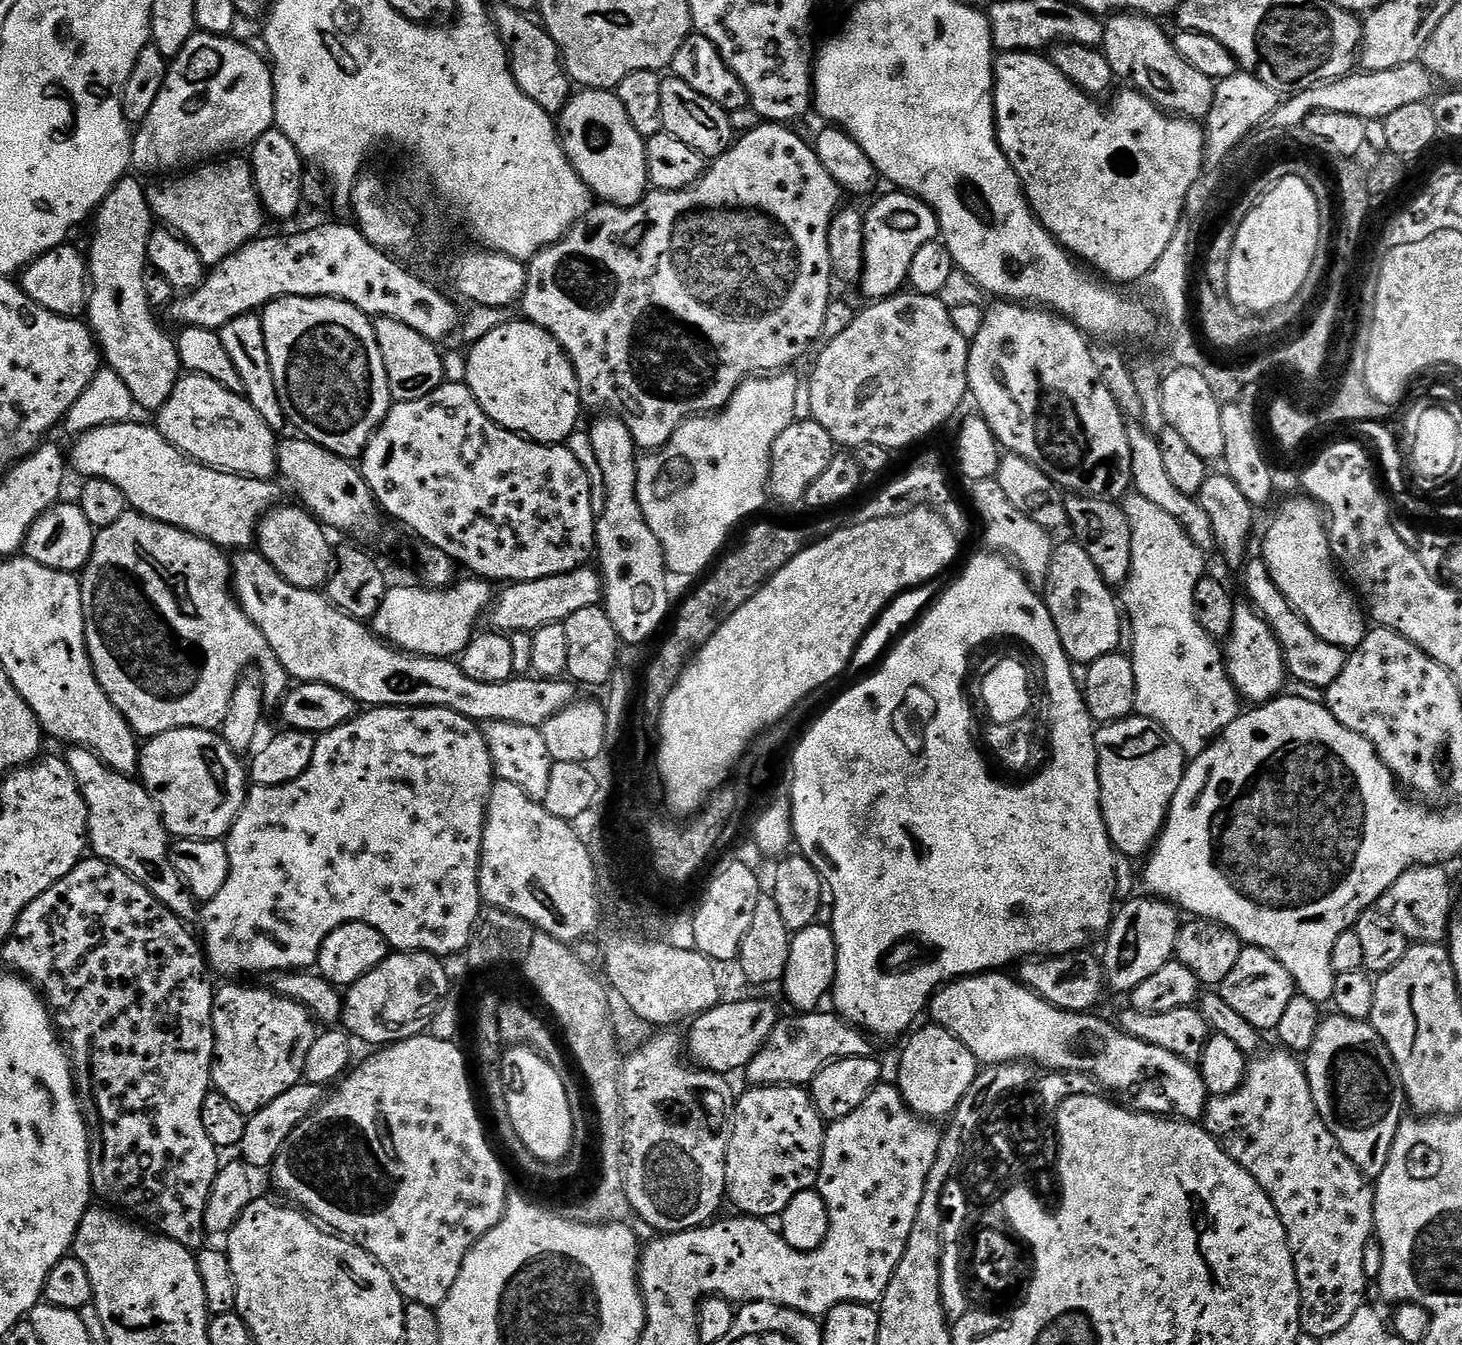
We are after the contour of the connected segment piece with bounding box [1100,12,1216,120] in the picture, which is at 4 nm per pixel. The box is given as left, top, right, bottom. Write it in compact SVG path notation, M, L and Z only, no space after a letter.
M1115 13L1105 23L1101 52L1110 63L1112 73L1117 79L1130 80L1137 91L1142 92L1163 110L1189 119L1205 119L1212 106L1215 81L1186 62L1178 54L1173 39L1170 36L1167 37L1157 24L1159 23L1153 17L1143 16L1140 13Z

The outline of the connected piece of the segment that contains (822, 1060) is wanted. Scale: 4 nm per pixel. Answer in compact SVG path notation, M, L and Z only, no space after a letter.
M824 1011L791 1014L792 1016L786 1017L785 1020L784 1017L777 1019L770 1038L748 1064L747 1083L757 1088L773 1088L779 1084L808 1086L818 1074L818 1070L822 1070L832 1060L873 1055L874 1040L869 1033L855 1024L848 1023L835 1011Z

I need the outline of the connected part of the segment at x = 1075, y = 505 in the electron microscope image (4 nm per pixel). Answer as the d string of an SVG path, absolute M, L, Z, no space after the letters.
M1068 494L1064 496L1064 505L1068 515L1067 527L1072 528L1075 543L1090 554L1098 574L1109 586L1123 585L1132 567L1130 566L1130 522L1123 507L1117 501L1107 498L1089 498Z

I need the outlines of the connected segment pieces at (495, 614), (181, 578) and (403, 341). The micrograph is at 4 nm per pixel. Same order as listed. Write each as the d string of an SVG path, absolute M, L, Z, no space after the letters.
M595 567L575 568L566 574L550 578L538 578L534 582L508 584L505 592L495 597L490 608L491 627L495 631L511 634L513 632L537 632L542 626L563 624L570 614L578 610L597 607L602 600L602 577Z
M130 510L122 518L118 518L118 522L114 522L114 526L106 526L99 529L96 533L96 545L92 551L92 557L88 565L84 567L82 579L80 580L88 653L92 659L92 665L102 690L110 698L110 702L114 702L114 706L118 706L118 710L126 718L128 725L135 730L137 737L151 738L175 728L219 729L228 713L228 707L232 701L232 691L240 683L242 677L247 673L244 671L251 664L260 663L261 674L259 673L259 675L262 677L265 705L279 705L280 701L290 691L288 671L278 662L278 658L272 652L271 646L266 642L262 630L258 630L258 626L254 621L244 613L235 595L230 591L232 569L229 557L226 558L224 556L227 555L218 545L212 544L208 540L203 540L201 536L195 536L181 528L175 528L169 524L152 520L149 516L141 516L135 510Z
M381 316L375 321L378 350L382 350L382 362L386 362L386 378L390 382L390 394L396 402L414 402L426 398L435 388L445 383L444 356L433 341L422 338L418 330L394 322L394 318Z

